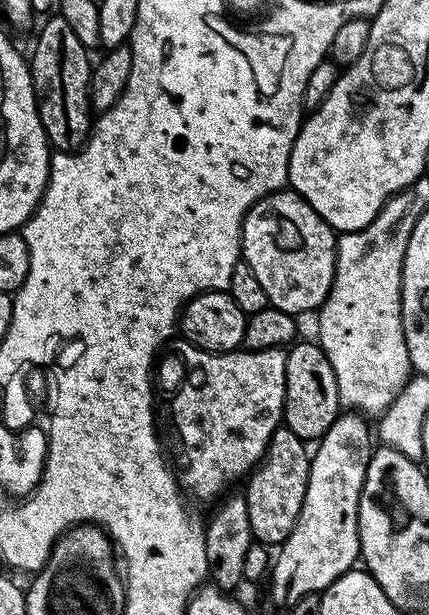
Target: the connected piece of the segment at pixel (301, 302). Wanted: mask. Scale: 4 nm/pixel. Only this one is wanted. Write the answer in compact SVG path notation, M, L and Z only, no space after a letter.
M273 191L271 195L265 195L260 201L253 203L242 219L240 255L252 269L252 273L256 273L256 281L264 285L269 306L298 317L301 316L301 311L317 312L330 292L336 265L336 232L297 191Z

